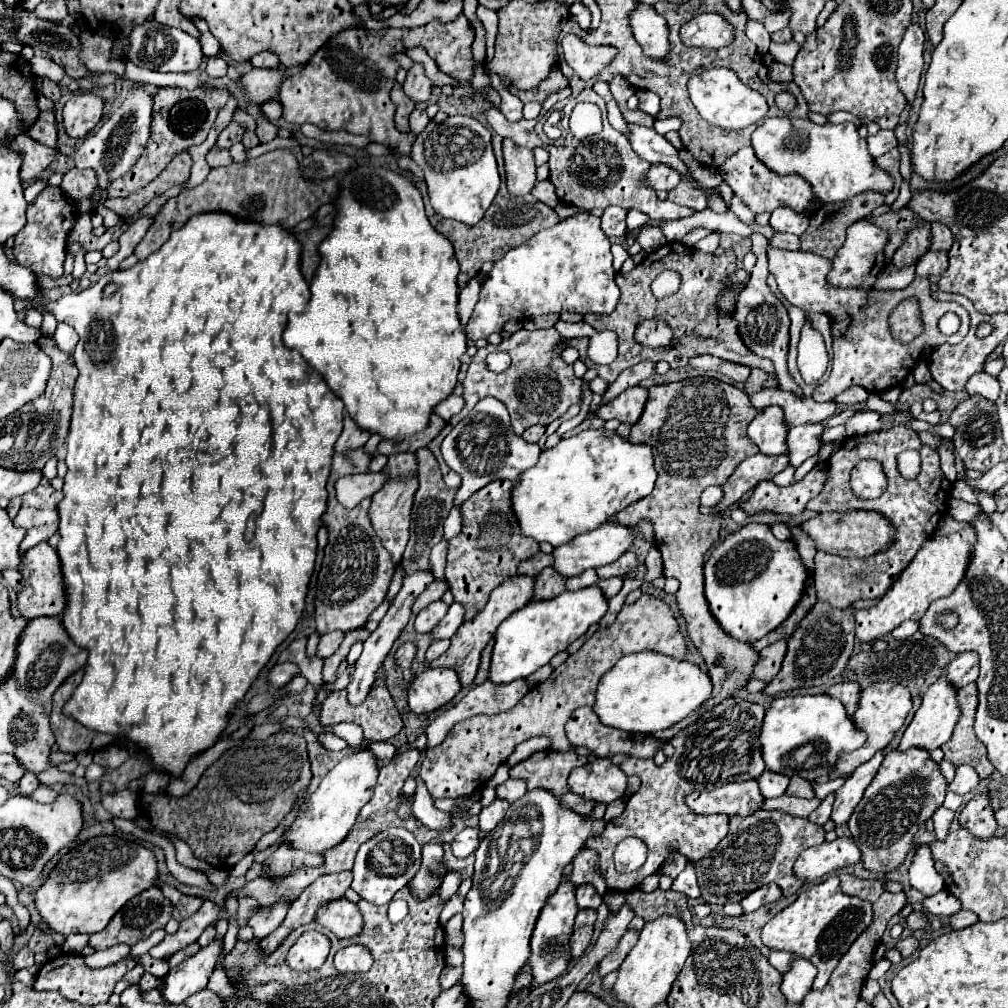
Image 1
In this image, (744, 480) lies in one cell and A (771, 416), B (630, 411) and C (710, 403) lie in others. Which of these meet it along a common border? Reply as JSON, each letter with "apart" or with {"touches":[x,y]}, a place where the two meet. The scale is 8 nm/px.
{"A":{"touches":[771,455]},"B":"apart","C":{"touches":[737,467]}}

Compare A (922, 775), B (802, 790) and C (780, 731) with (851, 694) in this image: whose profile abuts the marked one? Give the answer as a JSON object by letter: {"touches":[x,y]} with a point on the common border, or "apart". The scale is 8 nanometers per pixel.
{"A":"apart","B":"apart","C":{"touches":[839,701]}}

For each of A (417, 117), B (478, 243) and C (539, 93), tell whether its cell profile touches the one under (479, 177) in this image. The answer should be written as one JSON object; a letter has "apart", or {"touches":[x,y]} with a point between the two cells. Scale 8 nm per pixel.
{"A":{"touches":[424,127]},"B":{"touches":[463,222]},"C":"apart"}

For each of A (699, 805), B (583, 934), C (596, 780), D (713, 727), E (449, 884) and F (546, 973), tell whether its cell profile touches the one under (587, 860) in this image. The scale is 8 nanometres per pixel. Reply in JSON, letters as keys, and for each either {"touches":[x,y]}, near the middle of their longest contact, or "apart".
{"A":"apart","B":"apart","C":"apart","D":{"touches":[598,864]},"E":"apart","F":{"touches":[571,882]}}

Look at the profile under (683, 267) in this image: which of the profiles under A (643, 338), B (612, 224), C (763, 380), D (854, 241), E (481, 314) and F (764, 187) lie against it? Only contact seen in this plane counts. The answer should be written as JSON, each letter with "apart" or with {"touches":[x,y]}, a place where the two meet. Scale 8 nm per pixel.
{"A":{"touches":[647,345]},"B":"apart","C":{"touches":[765,371]},"D":"apart","E":{"touches":[617,302]},"F":"apart"}

